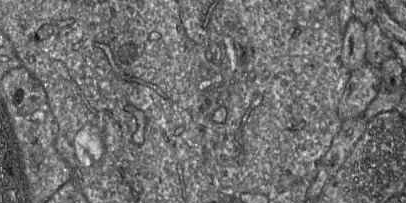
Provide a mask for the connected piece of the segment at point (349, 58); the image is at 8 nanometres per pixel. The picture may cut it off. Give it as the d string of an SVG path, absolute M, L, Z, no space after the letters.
M352 18L345 29L341 62L351 72L367 62L365 31L366 25L356 18Z

